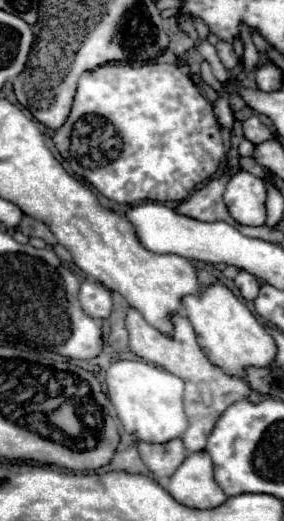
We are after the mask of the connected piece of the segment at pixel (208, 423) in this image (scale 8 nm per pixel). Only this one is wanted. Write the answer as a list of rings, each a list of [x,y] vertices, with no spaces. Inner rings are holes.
[[[133,308],[129,310],[125,322],[127,322],[127,330],[129,330],[129,348],[131,348],[131,352],[137,354],[137,356],[143,358],[143,360],[155,364],[155,366],[161,366],[163,370],[179,376],[179,378],[185,382],[185,400],[183,400],[183,402],[185,402],[185,414],[187,414],[187,418],[189,418],[189,426],[187,426],[187,430],[183,432],[181,440],[185,442],[185,448],[187,448],[189,452],[203,452],[203,450],[205,450],[209,432],[213,430],[213,426],[215,426],[215,422],[219,420],[221,412],[225,412],[225,408],[229,408],[229,404],[233,404],[233,402],[237,402],[237,400],[261,402],[263,398],[267,398],[267,396],[259,394],[257,390],[249,388],[249,384],[247,384],[243,378],[239,378],[239,376],[229,376],[229,374],[225,374],[221,368],[213,366],[213,364],[207,360],[207,356],[201,352],[201,348],[199,348],[199,344],[197,344],[197,336],[195,336],[195,332],[193,332],[193,326],[189,324],[189,320],[187,320],[185,316],[181,316],[181,314],[175,316],[175,336],[173,336],[173,338],[167,338],[167,336],[163,336],[161,332],[157,332],[153,326],[149,326],[149,324],[143,320],[143,316],[141,316],[137,310],[133,310]]]

